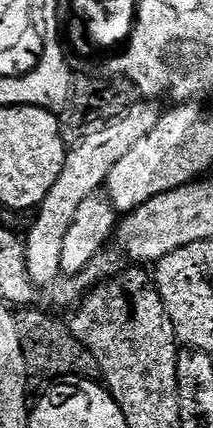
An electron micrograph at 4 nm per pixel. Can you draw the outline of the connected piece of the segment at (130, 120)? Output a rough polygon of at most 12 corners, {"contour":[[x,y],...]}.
{"contour":[[135,101],[87,130],[24,235],[35,285],[59,278],[76,208],[112,165],[156,129],[154,101]]}

